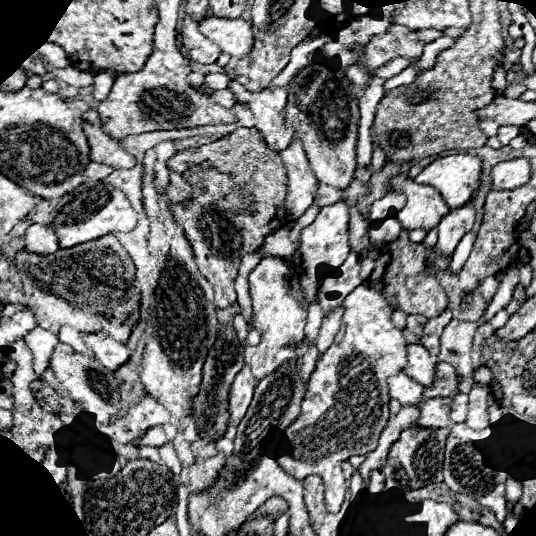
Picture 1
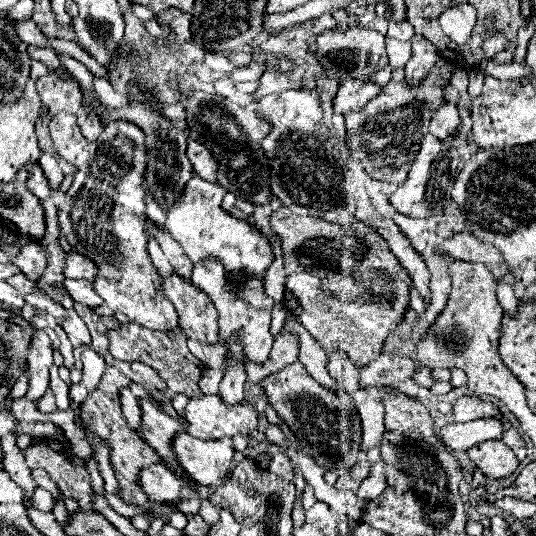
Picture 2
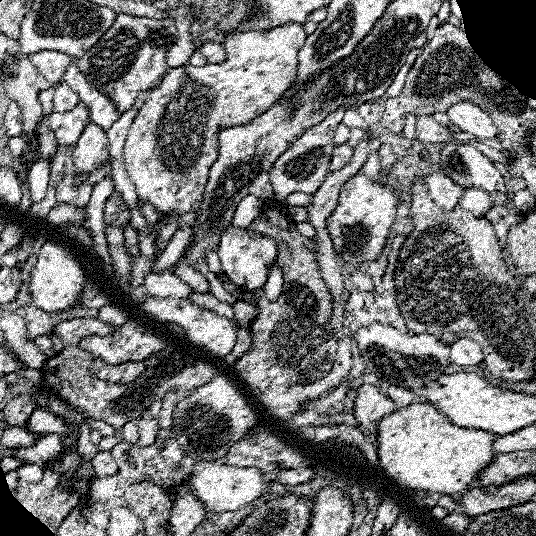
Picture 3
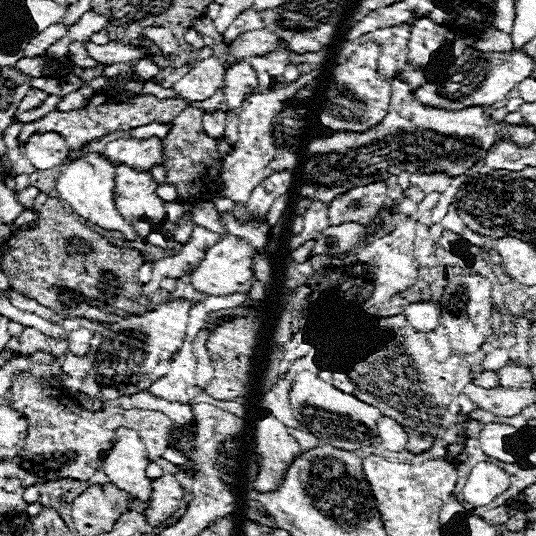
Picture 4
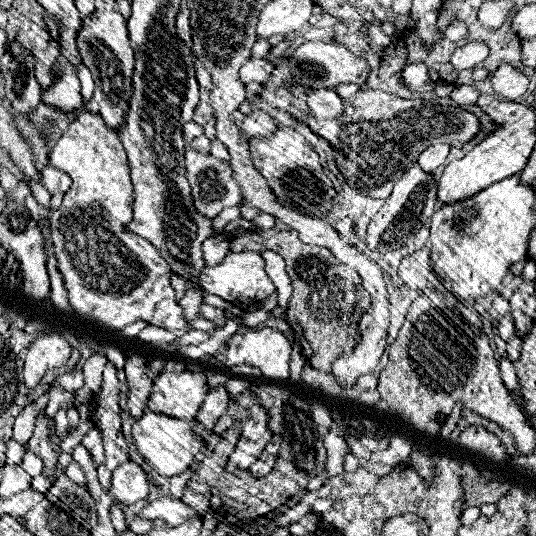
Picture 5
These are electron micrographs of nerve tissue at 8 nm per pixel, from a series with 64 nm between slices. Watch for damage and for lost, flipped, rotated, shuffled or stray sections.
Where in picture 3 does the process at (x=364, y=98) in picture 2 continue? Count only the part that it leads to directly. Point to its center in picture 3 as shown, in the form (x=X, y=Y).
(x=445, y=192)

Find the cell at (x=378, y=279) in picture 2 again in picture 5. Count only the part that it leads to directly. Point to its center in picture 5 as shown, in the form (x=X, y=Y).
(x=327, y=301)

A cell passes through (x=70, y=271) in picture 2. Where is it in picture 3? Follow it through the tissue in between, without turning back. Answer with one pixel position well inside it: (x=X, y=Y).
(x=104, y=112)

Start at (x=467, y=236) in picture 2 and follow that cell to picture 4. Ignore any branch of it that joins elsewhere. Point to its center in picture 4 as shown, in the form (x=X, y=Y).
(x=277, y=446)

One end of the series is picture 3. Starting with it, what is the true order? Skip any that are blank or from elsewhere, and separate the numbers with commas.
3, 5, 4, 1, 2

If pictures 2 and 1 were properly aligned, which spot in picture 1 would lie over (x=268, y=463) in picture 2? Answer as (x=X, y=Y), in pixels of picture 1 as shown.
(x=402, y=133)

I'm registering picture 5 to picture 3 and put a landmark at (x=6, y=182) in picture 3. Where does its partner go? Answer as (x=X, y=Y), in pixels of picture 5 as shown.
(x=47, y=353)

